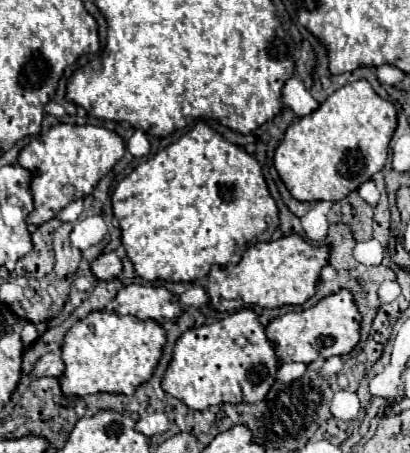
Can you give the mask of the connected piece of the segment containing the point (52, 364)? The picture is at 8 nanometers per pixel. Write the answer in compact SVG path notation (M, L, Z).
M46 354L42 356L36 364L34 364L34 370L32 370L32 376L34 378L46 378L46 376L62 376L64 372L64 362L60 358L60 354Z

